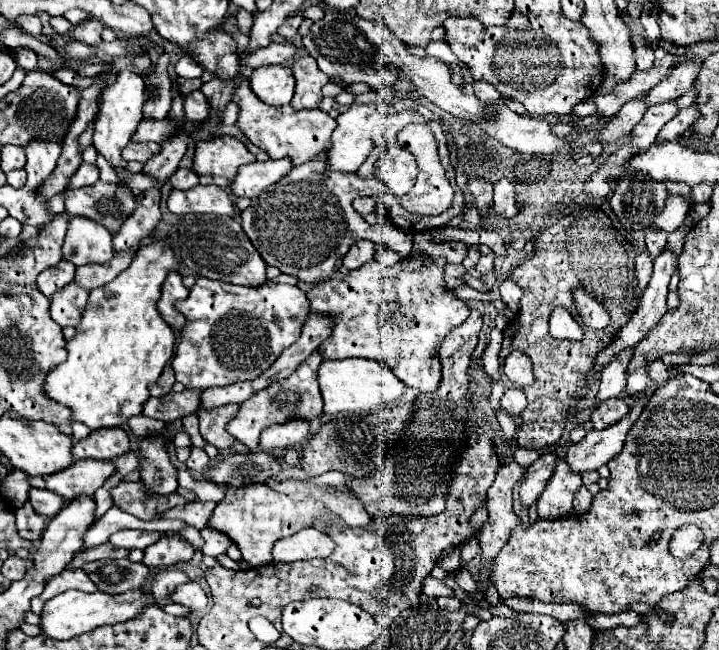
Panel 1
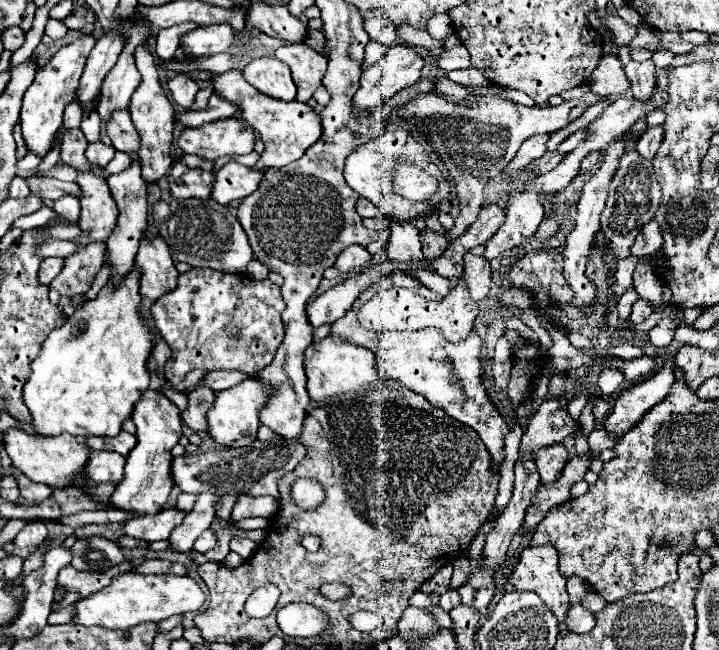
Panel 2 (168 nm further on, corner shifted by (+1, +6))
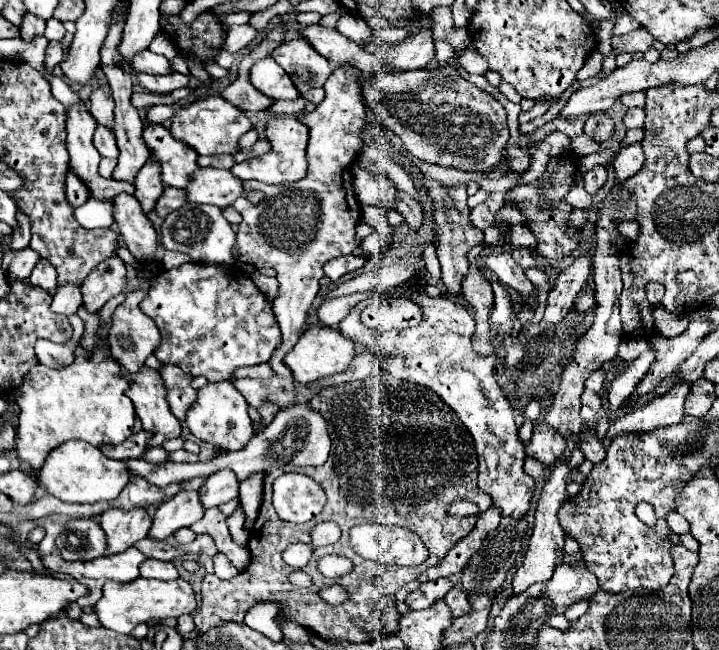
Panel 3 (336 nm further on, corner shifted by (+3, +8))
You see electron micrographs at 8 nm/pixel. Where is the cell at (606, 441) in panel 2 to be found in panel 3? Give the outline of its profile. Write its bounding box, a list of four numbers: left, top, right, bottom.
[608,386,690,438]

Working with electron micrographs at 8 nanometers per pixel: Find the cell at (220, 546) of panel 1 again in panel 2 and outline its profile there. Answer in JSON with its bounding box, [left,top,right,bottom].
[194,530,216,552]

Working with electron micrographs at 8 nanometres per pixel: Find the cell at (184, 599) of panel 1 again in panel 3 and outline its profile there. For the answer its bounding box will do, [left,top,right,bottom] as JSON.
[94,578,196,634]

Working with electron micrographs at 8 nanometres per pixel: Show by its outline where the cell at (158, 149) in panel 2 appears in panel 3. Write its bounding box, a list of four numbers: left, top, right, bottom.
[134,162,164,214]

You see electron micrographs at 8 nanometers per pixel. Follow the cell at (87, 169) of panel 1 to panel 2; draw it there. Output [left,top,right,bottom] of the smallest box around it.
[86,142,114,168]

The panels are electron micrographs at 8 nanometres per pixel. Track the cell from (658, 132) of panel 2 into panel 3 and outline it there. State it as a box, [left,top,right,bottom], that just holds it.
[614,142,644,182]

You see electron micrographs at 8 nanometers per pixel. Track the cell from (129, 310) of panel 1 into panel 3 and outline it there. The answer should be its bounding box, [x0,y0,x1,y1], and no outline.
[16,342,134,476]

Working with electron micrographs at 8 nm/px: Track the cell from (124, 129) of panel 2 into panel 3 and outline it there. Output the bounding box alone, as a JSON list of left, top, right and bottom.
[90,84,114,126]

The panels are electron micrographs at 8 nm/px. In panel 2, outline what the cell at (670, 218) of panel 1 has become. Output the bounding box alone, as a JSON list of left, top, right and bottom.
[630,220,664,258]

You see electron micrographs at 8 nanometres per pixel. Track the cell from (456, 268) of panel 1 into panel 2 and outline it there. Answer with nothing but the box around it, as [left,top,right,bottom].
[420,230,448,260]

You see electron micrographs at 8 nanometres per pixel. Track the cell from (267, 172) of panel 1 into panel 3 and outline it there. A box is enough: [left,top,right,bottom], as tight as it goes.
[186,168,244,208]

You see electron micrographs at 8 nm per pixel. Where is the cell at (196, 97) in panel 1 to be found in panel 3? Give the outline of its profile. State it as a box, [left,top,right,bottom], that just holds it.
[138,74,188,94]

